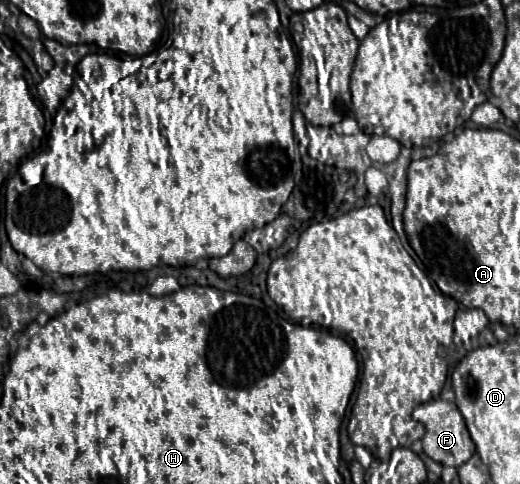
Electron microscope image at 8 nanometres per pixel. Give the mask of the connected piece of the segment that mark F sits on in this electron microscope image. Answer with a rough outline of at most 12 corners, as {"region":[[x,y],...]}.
{"region":[[424,402],[424,454],[458,468],[476,452],[454,402]]}

